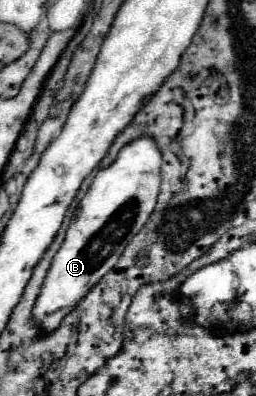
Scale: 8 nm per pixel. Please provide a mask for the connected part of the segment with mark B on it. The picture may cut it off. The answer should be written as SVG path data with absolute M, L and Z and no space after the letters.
M140 137L126 145L110 167L96 173L68 225L66 239L54 255L38 301L34 303L34 321L40 321L38 327L42 333L54 333L54 329L58 329L66 313L72 313L74 305L78 305L96 281L116 265L128 241L146 225L158 197L160 165L162 155L154 141L150 137Z

